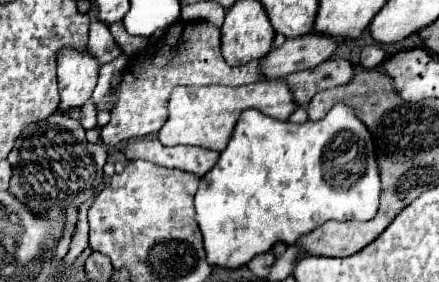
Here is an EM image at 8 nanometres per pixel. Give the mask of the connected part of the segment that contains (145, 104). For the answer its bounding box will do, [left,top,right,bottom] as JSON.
[99,23,263,145]

